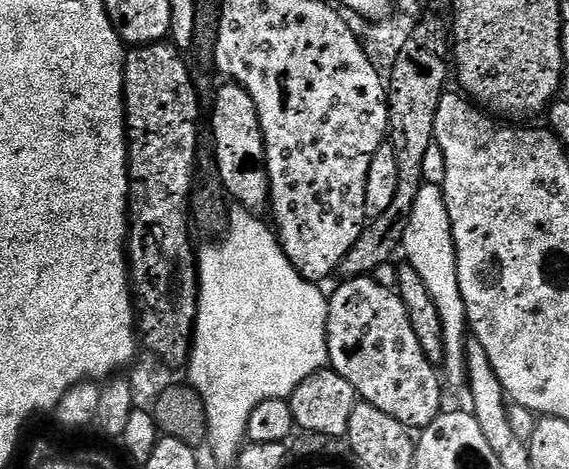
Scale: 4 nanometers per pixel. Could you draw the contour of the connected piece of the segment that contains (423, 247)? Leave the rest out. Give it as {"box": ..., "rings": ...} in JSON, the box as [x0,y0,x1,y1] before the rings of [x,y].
{"box":[401,185,469,387],"rings":[[[423,185],[417,192],[417,200],[413,204],[413,212],[409,216],[409,228],[405,228],[405,236],[401,247],[407,253],[406,261],[425,280],[425,288],[429,288],[429,296],[433,296],[433,304],[441,308],[443,315],[443,361],[442,369],[448,383],[462,387],[467,380],[467,344],[469,327],[467,309],[461,296],[461,284],[457,276],[457,256],[455,241],[451,235],[449,212],[445,208],[443,191],[437,186]]]}

